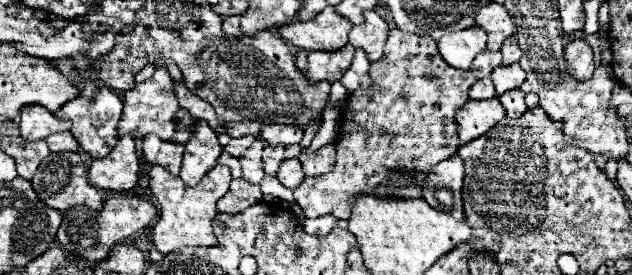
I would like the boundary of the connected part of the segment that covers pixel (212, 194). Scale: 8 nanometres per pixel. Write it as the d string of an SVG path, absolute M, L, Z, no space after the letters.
M220 163L214 165L212 171L208 171L196 187L188 187L186 183L182 183L180 177L172 177L160 165L154 165L148 177L150 177L148 187L160 205L158 225L152 229L152 241L162 255L182 249L186 245L210 247L218 243L212 233L212 221L216 217L216 201L228 191L228 183L232 179L230 169L226 165L220 165Z

